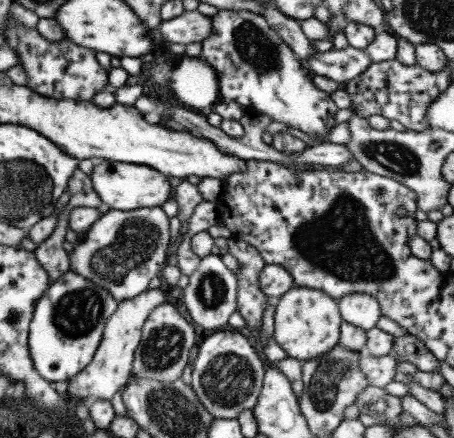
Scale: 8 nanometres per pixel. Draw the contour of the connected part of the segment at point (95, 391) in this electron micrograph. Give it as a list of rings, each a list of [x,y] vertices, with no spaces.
[[[147,289],[134,296],[134,298],[123,299],[118,302],[117,309],[105,322],[101,340],[93,353],[92,360],[67,382],[66,393],[73,396],[75,400],[90,399],[92,401],[96,399],[109,401],[113,398],[113,395],[130,378],[133,353],[140,341],[143,322],[155,306],[163,303],[164,294],[159,289]]]

